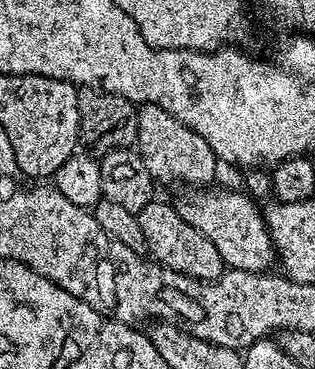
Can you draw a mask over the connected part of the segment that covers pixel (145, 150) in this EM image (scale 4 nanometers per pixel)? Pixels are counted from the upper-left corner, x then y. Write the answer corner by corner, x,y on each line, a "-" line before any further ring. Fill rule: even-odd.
156,105
138,106
137,139
135,145
139,158
145,163
149,175
160,186
163,185
191,185
187,187
207,187
215,177
217,158
213,147
197,135
181,119
173,119
169,111

